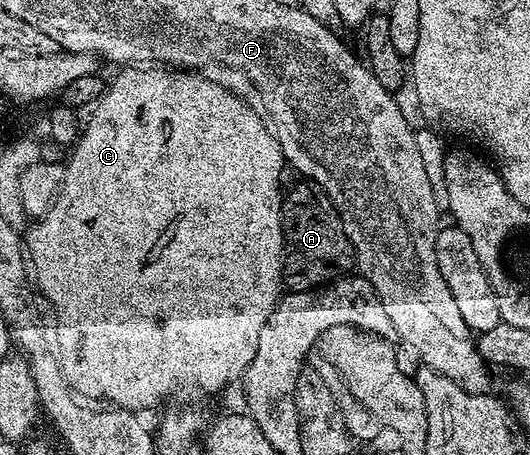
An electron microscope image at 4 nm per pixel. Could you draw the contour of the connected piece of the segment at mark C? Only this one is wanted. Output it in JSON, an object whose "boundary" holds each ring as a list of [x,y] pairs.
{"boundary":[[[127,66],[127,67],[124,67],[124,68],[123,68],[123,69],[122,69],[122,71],[120,71],[120,72],[123,72],[123,73],[121,73],[121,74],[120,74],[120,76],[119,76],[119,77],[117,77],[117,78],[116,78],[116,80],[115,80],[115,81],[113,81],[113,82],[112,82],[112,84],[111,84],[111,81],[110,81],[110,83],[108,83],[108,84],[107,84],[107,85],[106,85],[106,88],[105,88],[105,91],[104,91],[104,93],[103,93],[103,95],[102,95],[102,96],[100,96],[100,97],[99,97],[99,99],[98,99],[98,100],[96,100],[96,101],[95,101],[95,103],[94,103],[94,105],[93,105],[93,107],[92,107],[92,108],[91,108],[91,109],[90,109],[90,112],[91,112],[91,111],[92,111],[92,112],[91,112],[91,117],[89,117],[89,118],[88,118],[88,120],[85,120],[85,123],[84,123],[84,124],[83,124],[83,125],[82,125],[82,128],[81,128],[81,131],[80,131],[80,134],[79,134],[79,139],[78,139],[78,140],[76,140],[76,141],[75,141],[75,143],[74,143],[74,145],[73,145],[73,147],[72,147],[72,148],[71,148],[71,149],[70,149],[70,152],[71,152],[71,151],[72,151],[72,152],[71,152],[71,157],[69,157],[69,158],[68,158],[68,160],[65,160],[65,167],[66,167],[66,169],[67,169],[67,173],[66,173],[66,174],[65,174],[65,178],[64,178],[64,179],[63,179],[63,185],[62,185],[62,186],[61,186],[61,190],[60,190],[60,191],[59,191],[59,197],[58,197],[58,198],[57,198],[57,199],[56,199],[56,200],[55,200],[55,203],[54,203],[54,204],[52,204],[52,205],[51,205],[51,208],[50,208],[50,209],[49,209],[49,210],[48,210],[48,211],[47,211],[47,212],[46,212],[46,214],[44,214],[44,216],[42,216],[42,217],[41,217],[41,219],[40,219],[40,220],[39,220],[39,221],[38,221],[38,222],[35,222],[35,223],[32,223],[32,224],[35,224],[35,225],[33,225],[33,226],[32,226],[32,228],[31,228],[31,229],[29,229],[29,230],[28,230],[28,232],[27,232],[27,234],[26,234],[26,232],[25,232],[25,253],[26,253],[26,259],[27,259],[27,260],[28,260],[28,261],[29,261],[29,268],[30,268],[30,271],[31,271],[31,272],[32,272],[32,273],[33,273],[33,280],[34,280],[34,283],[35,283],[35,284],[36,284],[36,285],[37,285],[37,287],[38,287],[38,289],[39,289],[39,291],[40,291],[40,292],[42,292],[42,294],[43,294],[43,297],[45,297],[45,299],[46,299],[46,300],[47,300],[47,303],[48,303],[48,305],[49,305],[49,308],[50,308],[50,311],[51,311],[51,312],[52,312],[52,313],[53,313],[53,340],[54,340],[54,345],[55,345],[55,351],[56,351],[56,353],[57,353],[57,355],[58,355],[58,358],[59,358],[59,364],[60,364],[60,366],[61,366],[61,367],[63,367],[63,377],[65,377],[65,378],[66,378],[66,379],[67,379],[67,384],[68,384],[68,386],[69,386],[69,387],[70,387],[70,388],[71,388],[71,390],[72,390],[72,392],[74,392],[74,393],[76,393],[76,394],[78,394],[78,395],[79,395],[79,396],[80,396],[80,397],[83,397],[83,396],[88,396],[88,398],[87,398],[87,397],[83,397],[83,398],[86,398],[86,399],[87,399],[87,400],[88,400],[88,401],[91,401],[91,402],[106,402],[106,403],[107,403],[107,404],[108,404],[108,405],[111,405],[111,406],[114,406],[114,407],[116,407],[116,408],[127,408],[127,409],[128,409],[128,410],[130,410],[130,411],[131,411],[131,412],[137,412],[137,413],[142,413],[142,412],[143,412],[143,411],[144,411],[144,409],[143,409],[143,408],[155,408],[155,407],[157,407],[157,406],[158,406],[158,404],[159,404],[159,403],[161,403],[161,402],[162,402],[162,400],[171,400],[171,399],[173,399],[173,398],[174,398],[174,396],[179,396],[179,395],[181,395],[181,394],[182,394],[182,392],[196,392],[196,394],[197,394],[197,395],[199,395],[199,396],[211,396],[211,395],[213,395],[213,394],[214,394],[214,392],[219,392],[219,391],[221,391],[221,390],[222,390],[222,388],[227,388],[227,387],[229,387],[229,386],[230,386],[230,384],[231,384],[231,383],[233,383],[233,382],[234,382],[234,380],[235,380],[235,383],[236,383],[236,381],[238,381],[238,380],[239,380],[239,379],[240,379],[240,377],[242,377],[242,374],[243,374],[243,371],[244,371],[244,370],[245,370],[245,369],[246,369],[246,368],[247,368],[247,367],[248,367],[248,366],[249,366],[249,362],[253,362],[253,354],[257,354],[257,338],[261,338],[261,330],[262,330],[262,329],[263,329],[263,327],[264,327],[264,326],[265,326],[265,322],[269,322],[269,314],[273,314],[273,310],[274,310],[274,309],[275,309],[275,305],[276,305],[276,304],[278,304],[278,303],[279,303],[279,301],[280,301],[280,299],[281,299],[281,291],[280,291],[280,292],[279,292],[279,288],[280,288],[280,289],[281,289],[281,281],[282,281],[282,279],[283,279],[283,227],[282,227],[282,226],[281,226],[281,210],[282,210],[282,209],[283,209],[283,196],[282,196],[282,195],[281,195],[281,188],[280,188],[280,192],[279,192],[279,175],[281,175],[281,174],[282,174],[282,172],[283,172],[283,168],[284,168],[284,169],[285,169],[285,161],[284,161],[284,159],[283,159],[283,151],[282,151],[282,150],[280,150],[280,149],[279,149],[279,147],[278,147],[278,146],[277,146],[277,142],[276,142],[276,141],[275,141],[275,139],[273,139],[273,138],[272,138],[272,137],[271,137],[271,132],[270,132],[270,130],[269,130],[269,129],[268,129],[268,128],[266,128],[266,127],[265,127],[265,125],[264,125],[264,124],[263,124],[263,120],[262,120],[262,118],[261,118],[261,117],[259,117],[259,113],[258,113],[258,112],[256,112],[256,111],[255,111],[255,109],[254,109],[254,107],[252,107],[252,105],[251,105],[251,104],[250,104],[250,103],[247,103],[247,102],[244,102],[244,101],[243,101],[243,100],[242,100],[242,99],[240,99],[240,97],[239,97],[239,96],[238,96],[238,95],[236,95],[236,93],[234,93],[234,92],[232,92],[232,91],[231,91],[231,89],[229,89],[229,88],[223,88],[223,87],[221,87],[221,86],[220,86],[220,84],[215,84],[215,83],[214,83],[214,82],[212,82],[212,80],[207,80],[207,79],[205,79],[205,78],[204,78],[204,76],[202,76],[202,75],[201,75],[201,74],[200,74],[200,73],[198,73],[198,72],[189,72],[189,71],[186,71],[186,70],[172,70],[172,69],[169,69],[169,68],[165,68],[165,67],[162,67],[162,66],[144,66],[144,67],[141,67],[141,68],[132,68],[132,67],[130,67],[130,66]]]}

